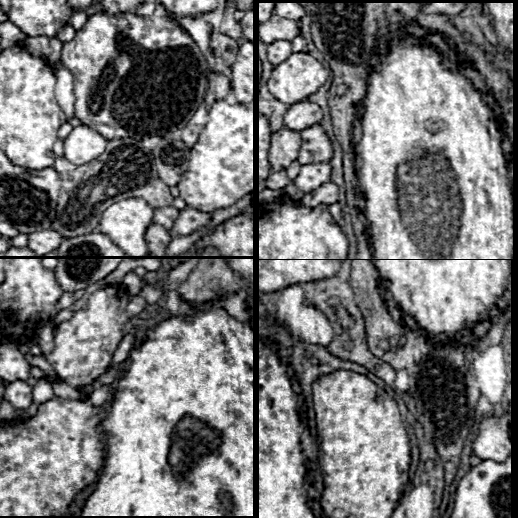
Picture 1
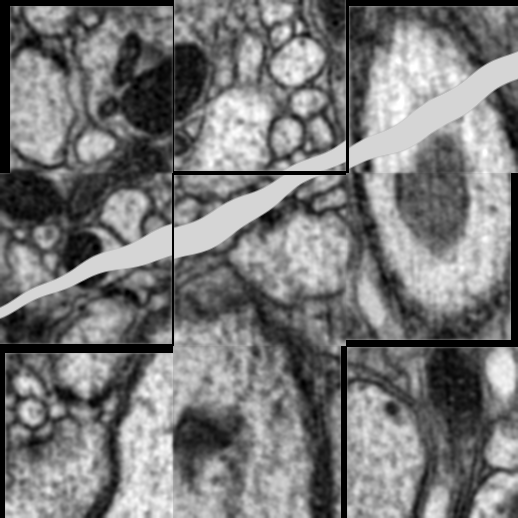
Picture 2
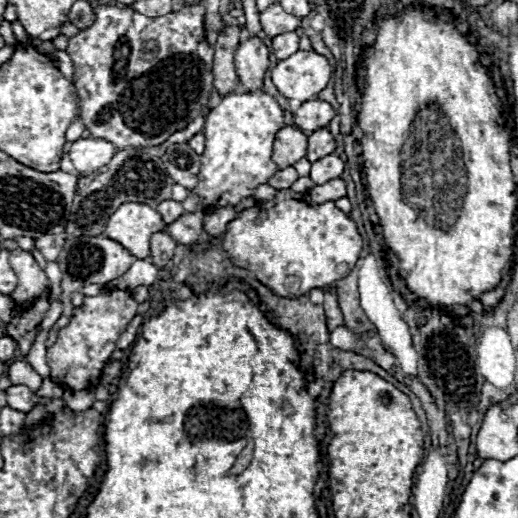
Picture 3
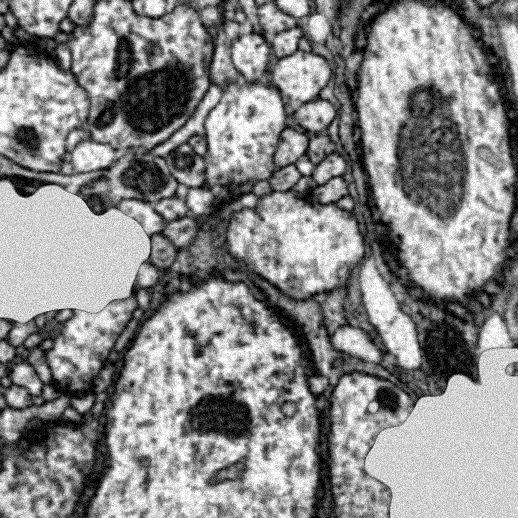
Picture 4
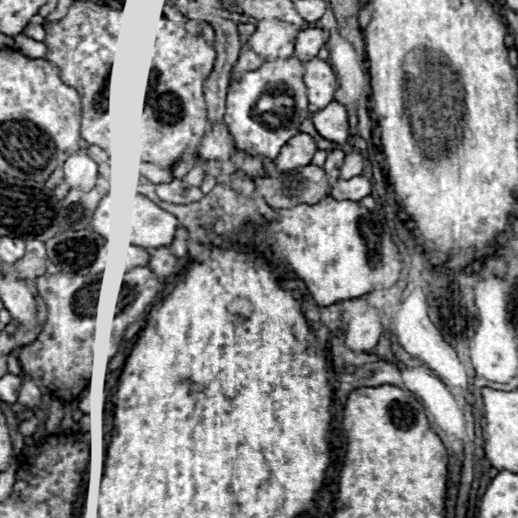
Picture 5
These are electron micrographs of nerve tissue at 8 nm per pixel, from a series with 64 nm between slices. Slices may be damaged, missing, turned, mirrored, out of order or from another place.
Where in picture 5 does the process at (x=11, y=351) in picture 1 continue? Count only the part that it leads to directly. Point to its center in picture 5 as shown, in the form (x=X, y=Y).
(x=31, y=396)

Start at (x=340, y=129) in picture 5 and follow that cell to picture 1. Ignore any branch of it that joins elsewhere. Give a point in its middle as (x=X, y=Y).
(x=301, y=116)

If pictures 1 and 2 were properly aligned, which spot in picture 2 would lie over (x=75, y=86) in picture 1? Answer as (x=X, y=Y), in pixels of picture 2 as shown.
(x=87, y=86)

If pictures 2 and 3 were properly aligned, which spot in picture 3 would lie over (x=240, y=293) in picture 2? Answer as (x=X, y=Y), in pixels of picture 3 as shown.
(x=235, y=282)

